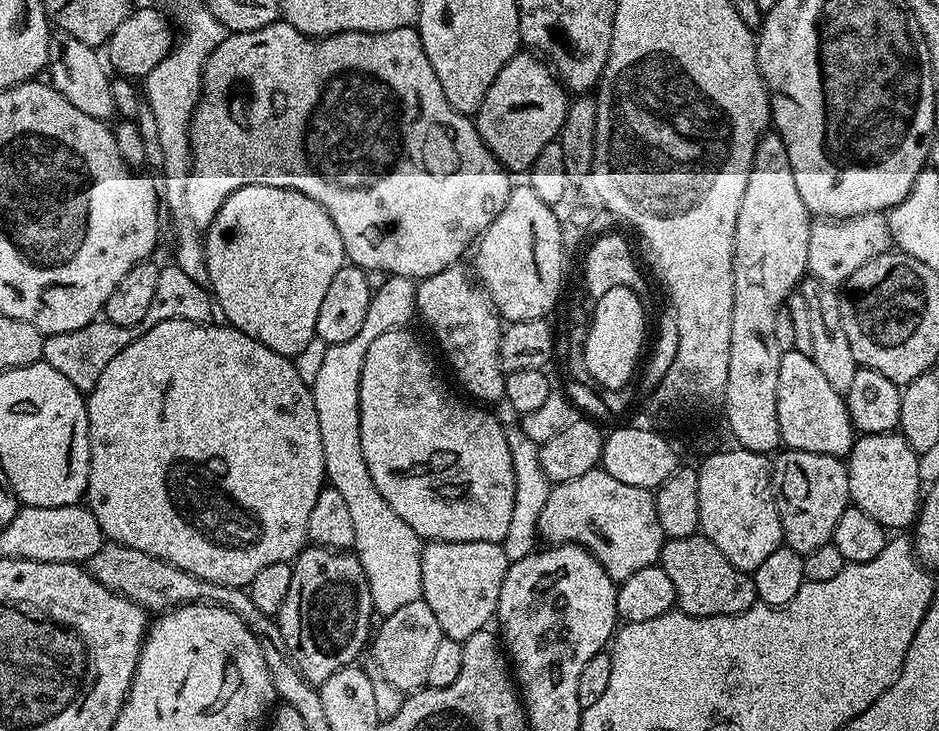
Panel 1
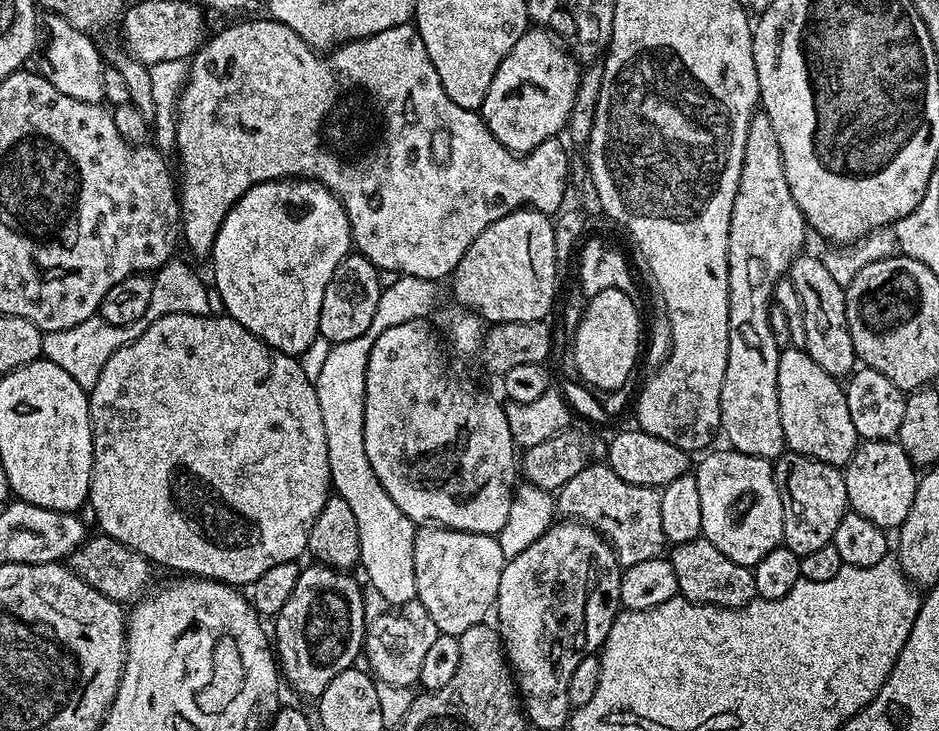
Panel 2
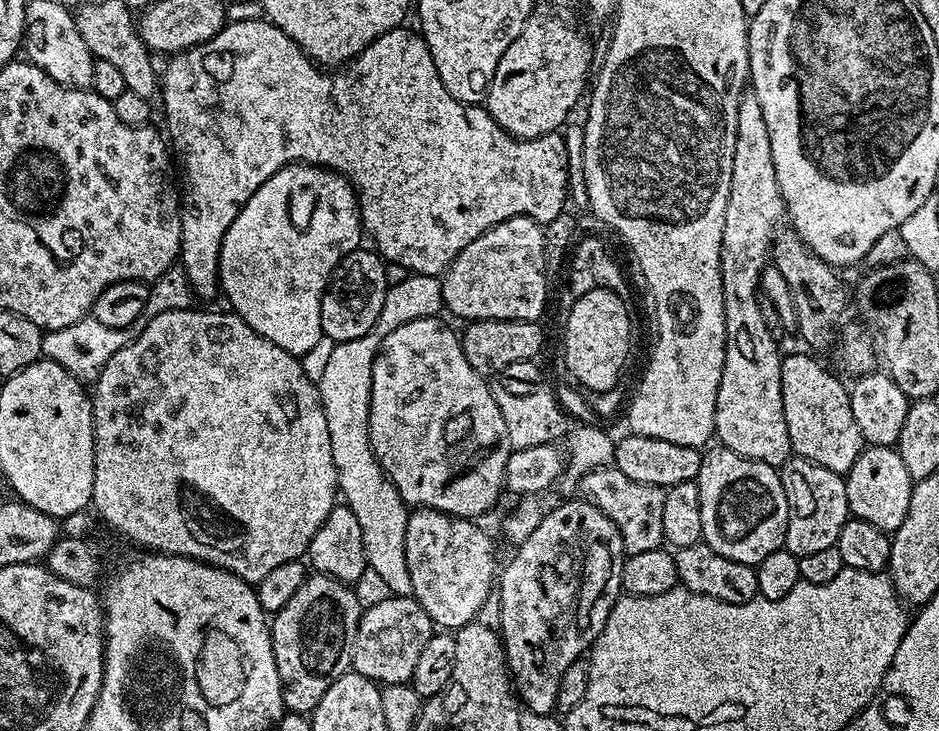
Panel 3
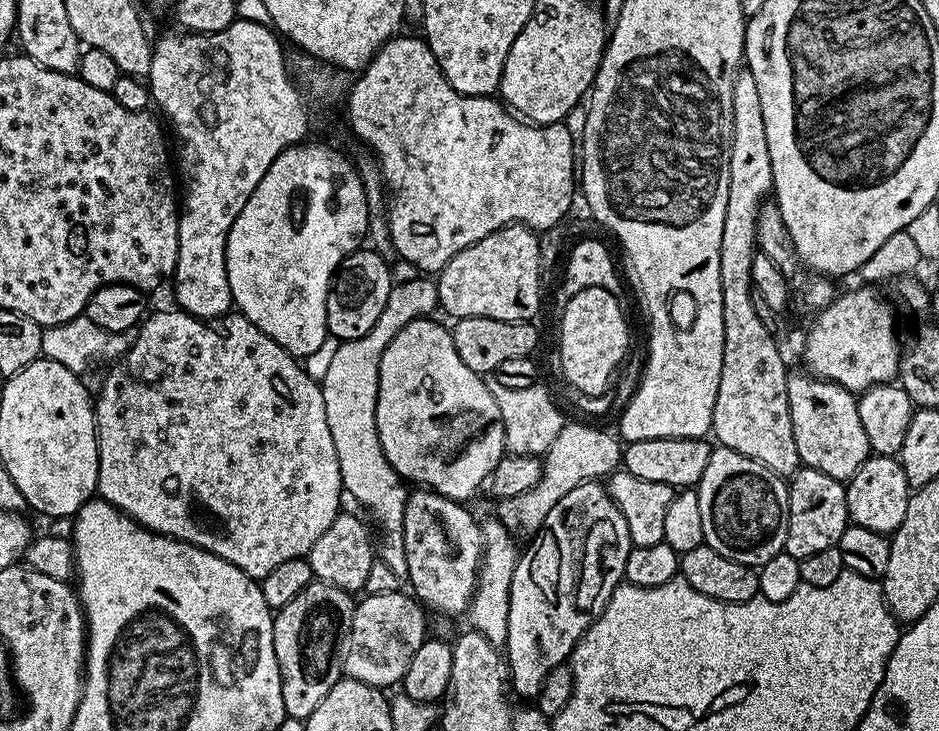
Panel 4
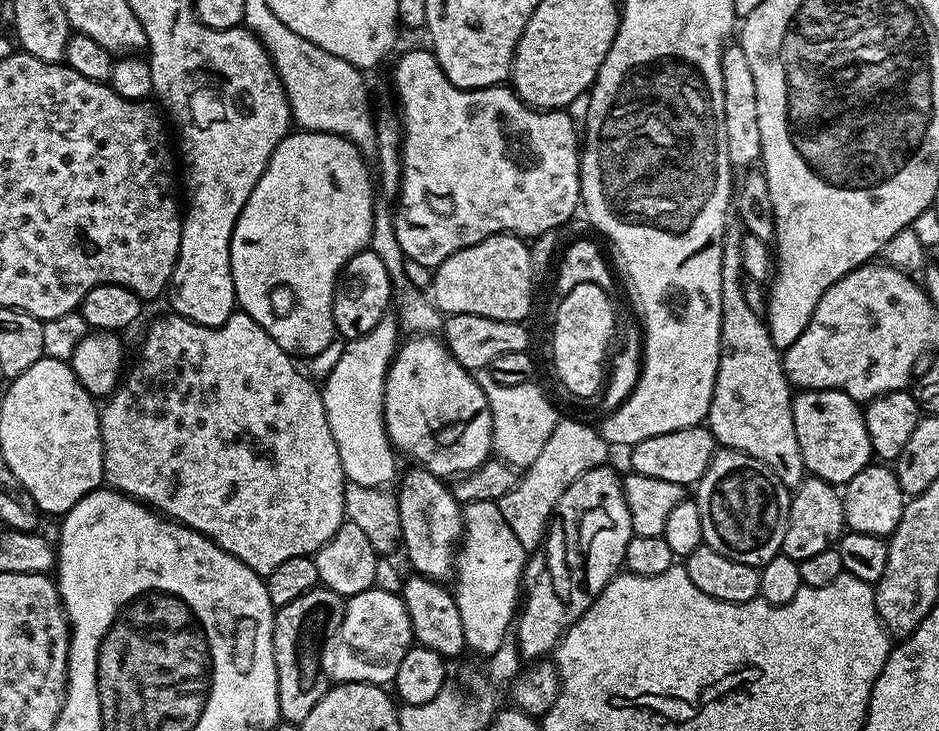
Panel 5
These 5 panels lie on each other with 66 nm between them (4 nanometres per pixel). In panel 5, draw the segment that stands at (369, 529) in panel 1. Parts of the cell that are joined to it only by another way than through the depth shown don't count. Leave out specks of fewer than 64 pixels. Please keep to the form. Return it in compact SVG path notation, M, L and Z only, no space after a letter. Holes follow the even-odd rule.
M383 316L370 334L345 343L342 358L323 381L326 422L330 422L330 434L334 434L334 446L338 446L338 458L349 485L384 488L397 479L398 456L384 425L384 379L401 336L397 317Z

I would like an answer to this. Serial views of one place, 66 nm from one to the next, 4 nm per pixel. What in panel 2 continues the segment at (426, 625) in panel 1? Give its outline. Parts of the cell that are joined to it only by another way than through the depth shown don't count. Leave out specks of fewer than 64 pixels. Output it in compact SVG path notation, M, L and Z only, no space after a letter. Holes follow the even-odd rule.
M417 599L384 611L388 612L367 621L363 659L368 659L367 667L379 683L412 688L419 681L424 655L438 634L434 618L426 614L426 606L422 606Z

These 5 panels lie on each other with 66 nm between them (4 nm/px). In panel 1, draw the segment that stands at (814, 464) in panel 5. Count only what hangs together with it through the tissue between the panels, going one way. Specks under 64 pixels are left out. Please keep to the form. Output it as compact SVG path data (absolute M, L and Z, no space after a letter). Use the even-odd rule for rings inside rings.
M798 351L783 353L778 366L778 426L783 447L814 454L847 457L854 443L852 419L845 397L814 366L811 356Z

